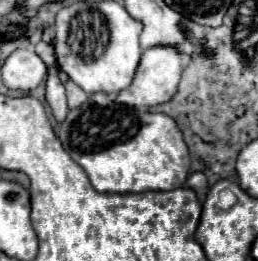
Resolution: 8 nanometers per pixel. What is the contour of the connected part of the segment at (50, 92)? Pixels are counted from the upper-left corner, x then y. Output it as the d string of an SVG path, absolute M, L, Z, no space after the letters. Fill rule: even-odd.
M53 65L53 67L49 69L49 77L47 77L47 103L49 103L51 111L53 111L53 117L61 123L61 121L67 117L69 107L67 107L65 87L63 87L63 83L59 81L57 71L59 71L57 65Z

